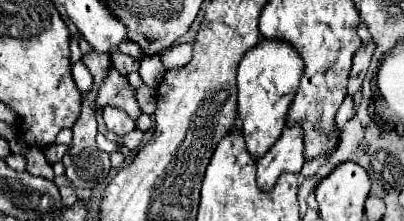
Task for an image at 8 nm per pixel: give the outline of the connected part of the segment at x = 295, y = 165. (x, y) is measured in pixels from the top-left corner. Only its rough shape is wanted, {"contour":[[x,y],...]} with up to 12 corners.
{"contour":[[300,126],[282,136],[256,162],[260,190],[268,192],[278,176],[298,176],[304,164]]}

